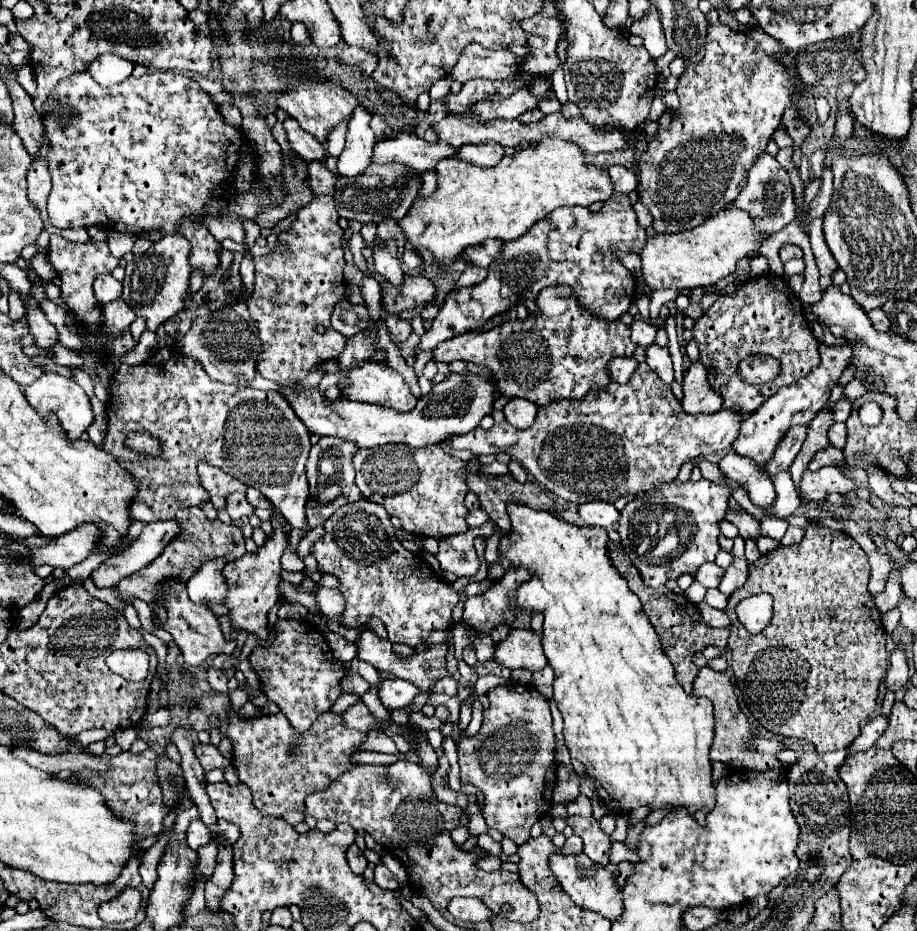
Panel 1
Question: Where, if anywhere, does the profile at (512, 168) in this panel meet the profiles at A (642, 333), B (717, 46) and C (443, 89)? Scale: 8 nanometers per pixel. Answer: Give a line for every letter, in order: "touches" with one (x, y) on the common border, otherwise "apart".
A: apart
B: touches (593, 166)
C: apart

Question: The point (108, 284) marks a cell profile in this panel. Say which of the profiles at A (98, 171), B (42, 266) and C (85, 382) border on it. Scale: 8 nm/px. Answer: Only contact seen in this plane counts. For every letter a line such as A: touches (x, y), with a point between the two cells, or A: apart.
A: apart
B: apart
C: apart

